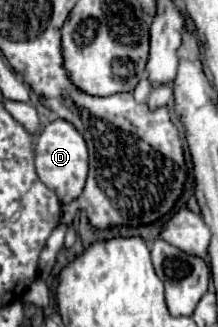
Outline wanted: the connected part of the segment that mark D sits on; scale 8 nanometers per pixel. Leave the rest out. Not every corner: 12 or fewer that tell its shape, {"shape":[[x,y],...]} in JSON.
{"shape":[[56,119],[36,141],[36,173],[64,205],[82,195],[88,149]]}

